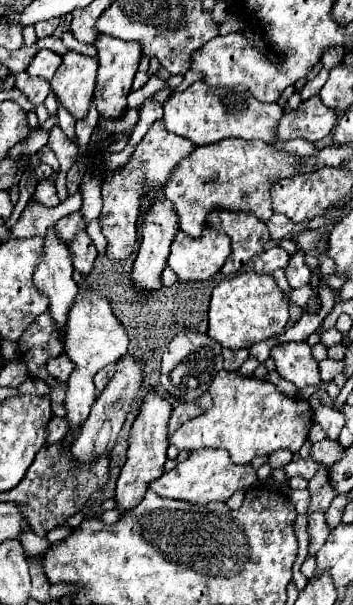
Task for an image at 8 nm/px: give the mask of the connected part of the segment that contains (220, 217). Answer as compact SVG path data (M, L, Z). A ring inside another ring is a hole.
M214 210L208 216L208 226L224 232L232 240L232 256L220 270L224 276L236 274L256 254L260 254L264 250L264 244L270 240L266 224L262 224L254 214L246 212Z

